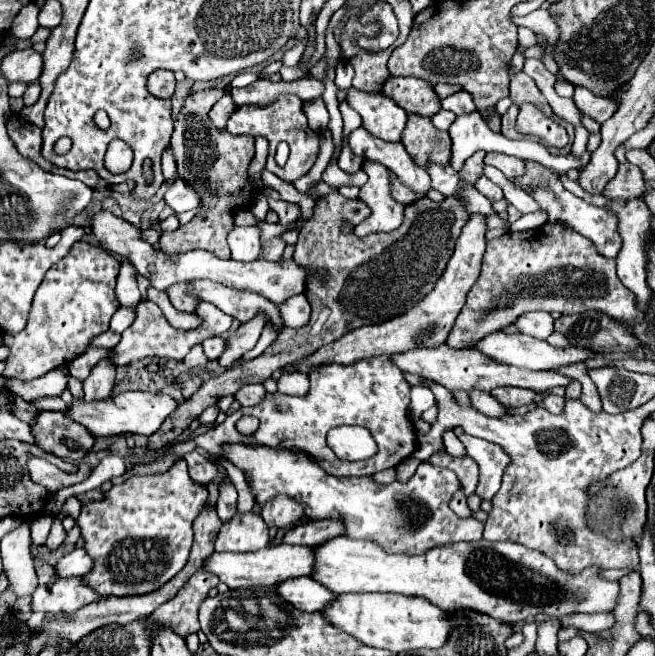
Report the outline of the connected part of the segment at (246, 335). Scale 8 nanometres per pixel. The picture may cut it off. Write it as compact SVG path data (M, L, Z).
M258 316L258 318L250 320L248 324L240 326L240 328L226 340L228 346L226 346L224 354L218 358L220 366L230 368L234 362L238 362L238 360L244 356L244 352L252 350L252 348L256 346L256 342L258 342L260 334L262 334L264 322L266 322L264 316Z

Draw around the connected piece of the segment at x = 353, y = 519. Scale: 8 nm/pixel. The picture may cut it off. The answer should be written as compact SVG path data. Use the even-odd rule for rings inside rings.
M232 444L224 446L224 456L234 462L240 470L244 470L250 476L250 490L256 496L256 502L264 506L272 496L286 492L292 496L296 502L304 506L306 516L310 518L330 518L332 514L344 522L346 526L346 536L348 538L362 538L362 540L372 540L380 544L388 554L424 554L430 548L444 546L444 544L454 544L454 542L474 542L482 538L482 528L484 524L474 520L474 518L458 518L448 502L452 494L460 488L460 482L452 470L436 468L428 462L422 462L414 476L406 482L392 482L388 486L376 484L370 476L362 478L336 478L326 474L310 456L302 452L284 452L280 448L270 448L270 446L244 446L244 444Z

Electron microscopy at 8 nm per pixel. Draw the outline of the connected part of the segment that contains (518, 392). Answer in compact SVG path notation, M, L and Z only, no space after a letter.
M496 388L490 392L492 396L496 396L496 400L506 406L506 408L512 408L512 406L522 406L522 404L532 404L536 392L532 390L524 390L524 388Z

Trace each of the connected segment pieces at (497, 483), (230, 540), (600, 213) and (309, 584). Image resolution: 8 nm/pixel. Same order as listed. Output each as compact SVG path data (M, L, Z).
M462 434L460 442L464 444L467 455L474 458L480 468L476 494L482 500L492 500L492 496L498 492L502 484L502 474L510 464L508 454L500 446L486 440L472 438L468 434Z
M254 512L234 516L216 538L216 552L256 552L270 543L269 529Z
M526 162L526 176L518 182L514 182L516 186L528 190L532 188L532 196L534 200L540 204L542 210L548 212L548 220L550 222L568 222L568 226L572 226L578 234L590 238L598 250L598 254L606 256L606 258L616 258L618 252L620 252L620 234L618 234L618 228L616 228L616 214L612 214L610 210L604 210L604 208L598 208L598 206L592 206L588 202L584 202L582 198L570 194L568 190L562 188L560 180L544 166L536 164L536 162Z
M314 578L286 580L278 584L278 594L304 612L322 612L336 600L336 594L332 594L332 590L324 588Z

